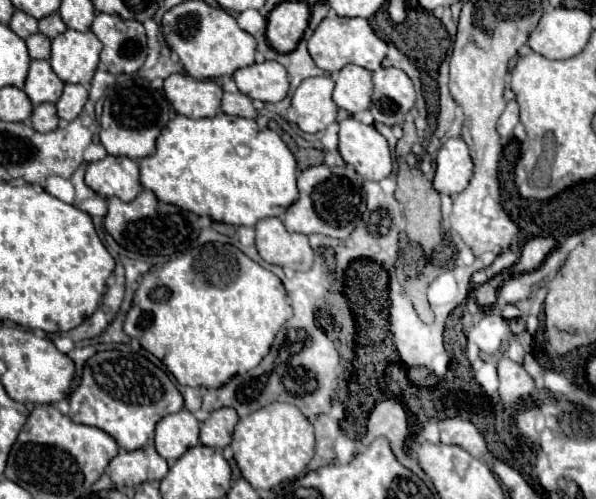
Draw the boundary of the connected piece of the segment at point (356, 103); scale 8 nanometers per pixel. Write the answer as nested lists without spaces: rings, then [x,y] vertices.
[[[347,65],[337,73],[333,101],[339,109],[349,111],[351,115],[363,113],[369,109],[373,95],[371,73],[359,65]]]

